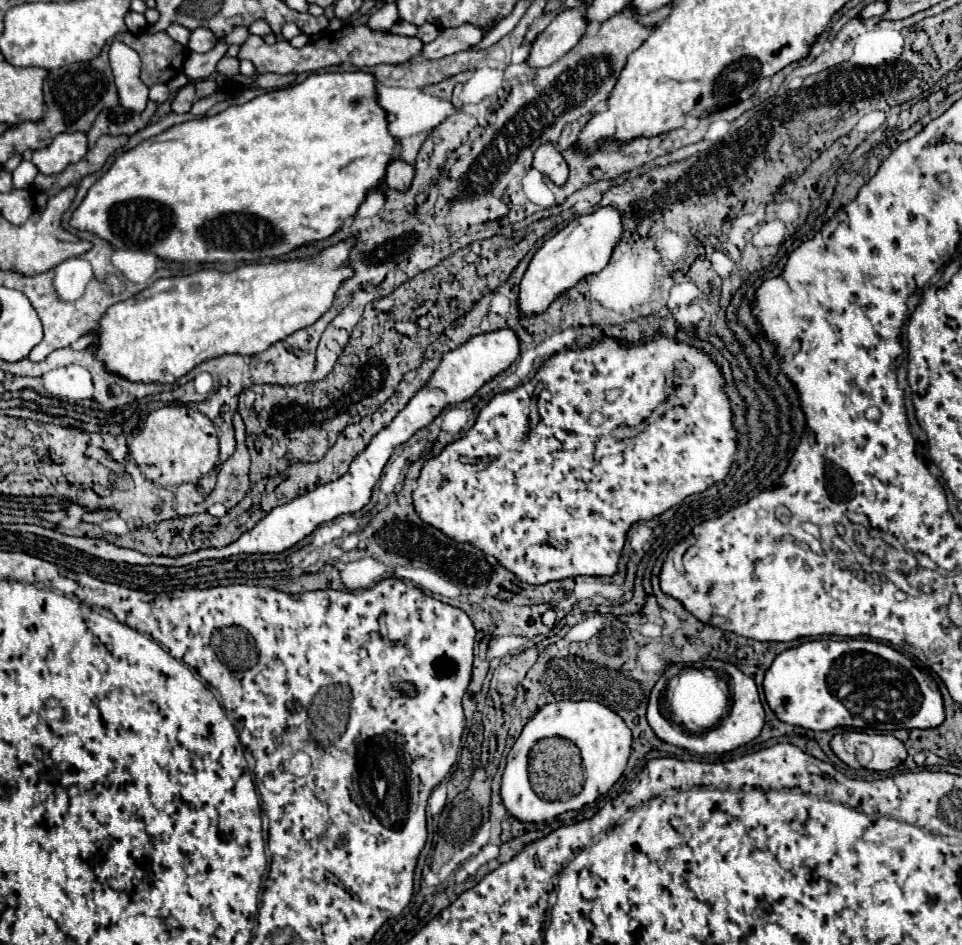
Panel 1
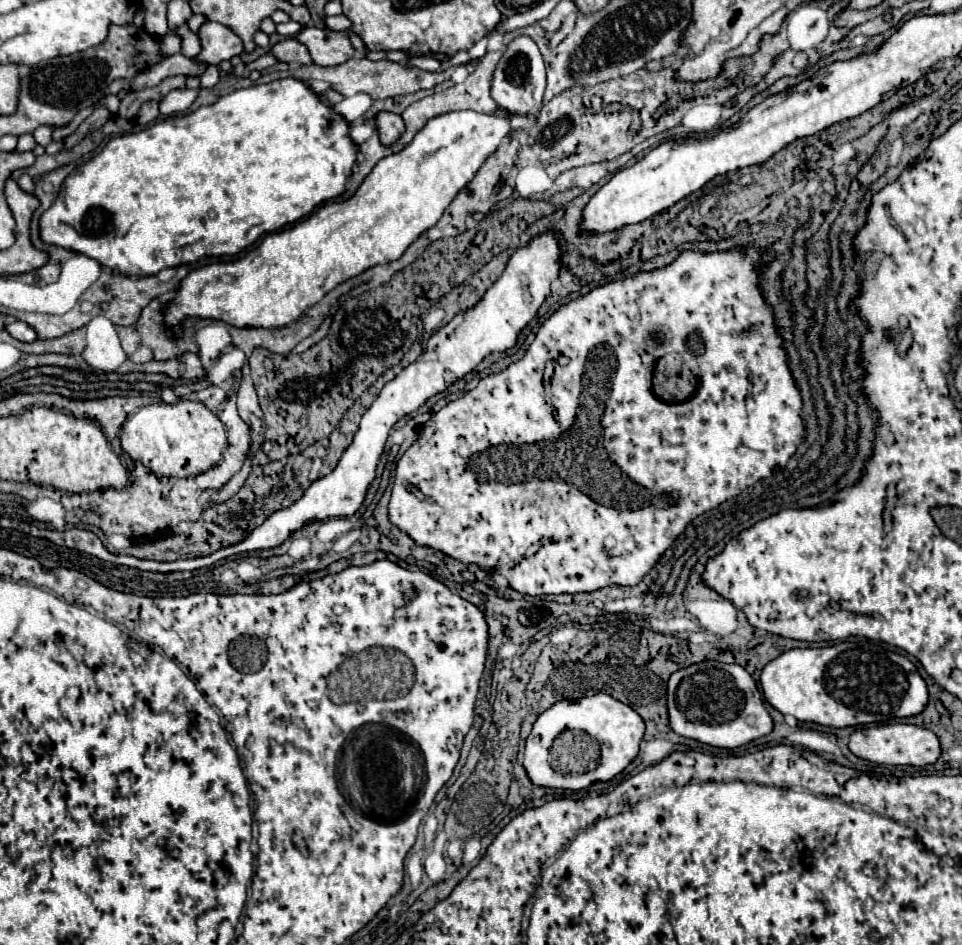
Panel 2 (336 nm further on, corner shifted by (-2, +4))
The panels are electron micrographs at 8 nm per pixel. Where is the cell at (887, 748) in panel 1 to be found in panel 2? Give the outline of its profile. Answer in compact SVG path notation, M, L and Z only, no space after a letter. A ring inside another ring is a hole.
M888 724L888 726L860 728L850 736L848 748L852 750L852 754L856 754L862 760L888 764L888 766L928 766L934 764L942 754L938 736L914 724Z

